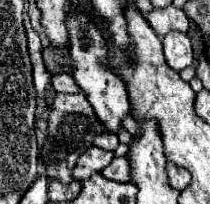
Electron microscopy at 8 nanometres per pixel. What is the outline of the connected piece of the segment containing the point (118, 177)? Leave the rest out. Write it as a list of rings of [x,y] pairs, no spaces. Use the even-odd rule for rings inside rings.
[[[113,157],[113,161],[101,171],[103,177],[113,181],[129,181],[129,165],[125,157]]]

